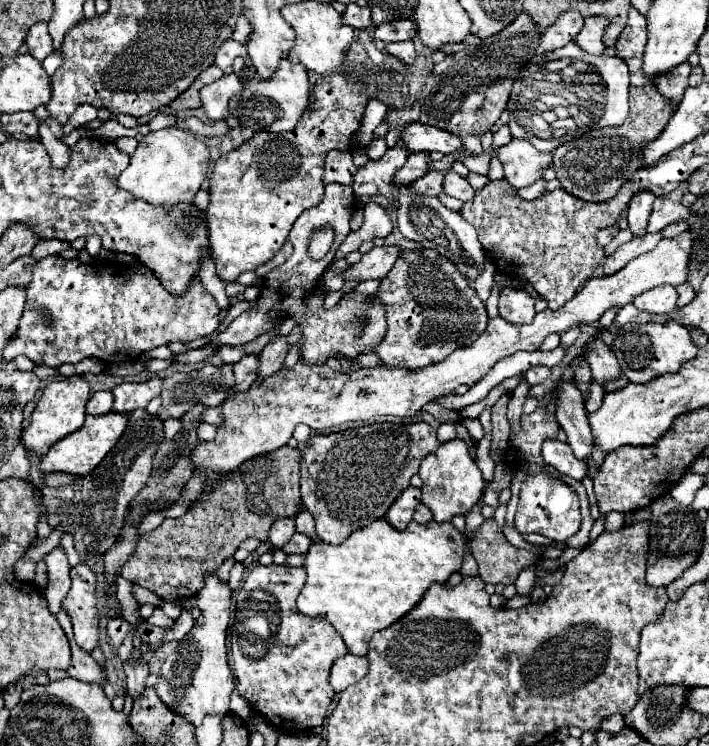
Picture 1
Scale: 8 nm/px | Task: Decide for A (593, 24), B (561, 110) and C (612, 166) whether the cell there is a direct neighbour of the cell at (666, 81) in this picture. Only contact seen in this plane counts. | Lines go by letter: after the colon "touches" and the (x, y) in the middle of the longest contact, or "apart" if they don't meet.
A: apart
B: apart
C: touches (662, 96)

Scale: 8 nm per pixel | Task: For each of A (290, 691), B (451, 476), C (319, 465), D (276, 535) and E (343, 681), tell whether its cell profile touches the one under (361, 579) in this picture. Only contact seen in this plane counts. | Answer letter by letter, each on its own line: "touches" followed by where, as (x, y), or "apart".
A: touches (318, 618)
B: touches (440, 522)
C: touches (351, 533)
D: apart
E: touches (356, 654)

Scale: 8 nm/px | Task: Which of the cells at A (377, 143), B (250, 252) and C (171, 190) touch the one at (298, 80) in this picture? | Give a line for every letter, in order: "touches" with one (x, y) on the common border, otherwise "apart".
A: apart
B: touches (296, 124)
C: apart

